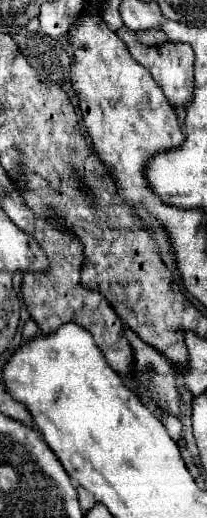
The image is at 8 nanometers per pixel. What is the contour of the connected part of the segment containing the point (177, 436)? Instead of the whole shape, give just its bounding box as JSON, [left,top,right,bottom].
[159,412,181,442]

